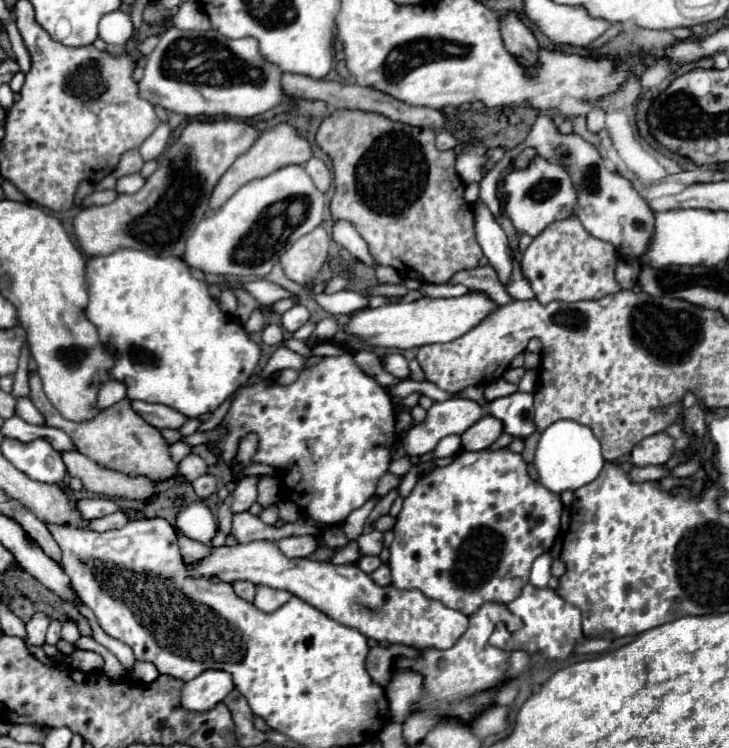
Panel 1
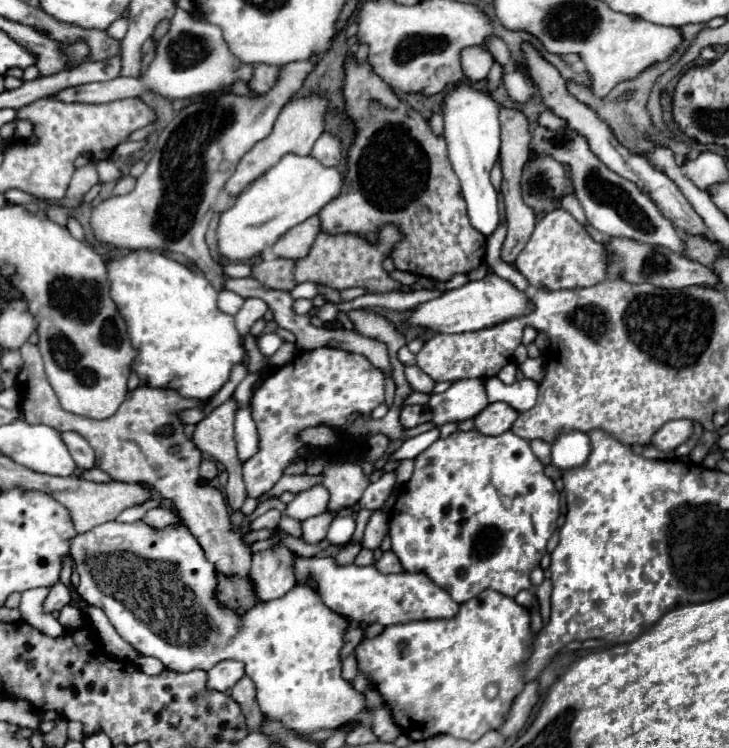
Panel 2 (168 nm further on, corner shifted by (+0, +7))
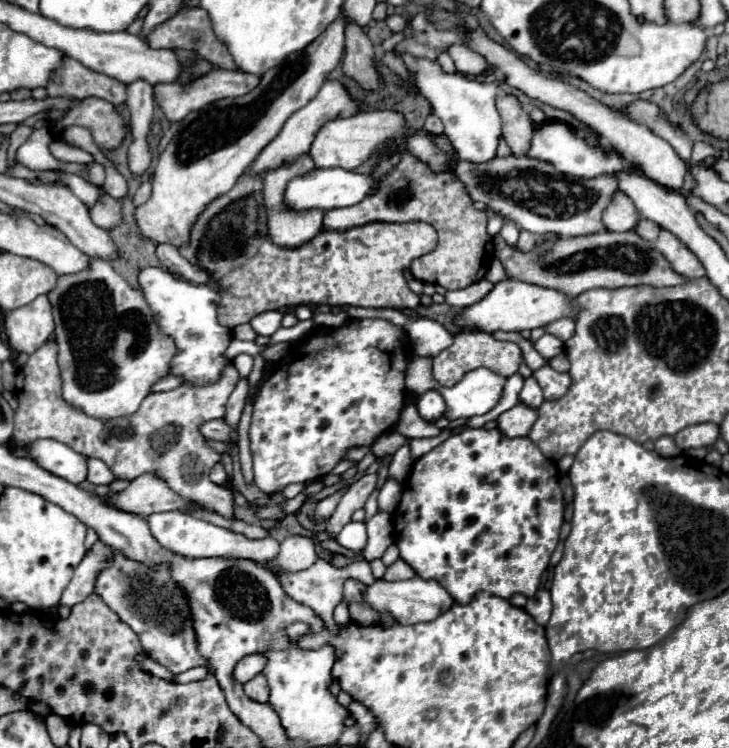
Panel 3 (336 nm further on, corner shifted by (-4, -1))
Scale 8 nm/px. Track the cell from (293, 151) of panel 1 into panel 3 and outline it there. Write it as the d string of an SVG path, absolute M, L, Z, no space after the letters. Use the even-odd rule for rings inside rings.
M326 80L324 86L320 88L320 92L316 94L316 98L312 98L304 108L300 108L298 112L294 112L286 124L282 126L280 134L258 154L256 162L254 162L254 168L252 172L254 174L262 174L270 168L278 168L282 164L288 164L288 162L294 162L298 156L306 154L310 150L310 144L318 132L318 128L326 122L326 120L334 120L334 118L348 118L348 116L354 116L360 112L360 104L358 100L354 100L350 96L350 92L338 82L338 80Z

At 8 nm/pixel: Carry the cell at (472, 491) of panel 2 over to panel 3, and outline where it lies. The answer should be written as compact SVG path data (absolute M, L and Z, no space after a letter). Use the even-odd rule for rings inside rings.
M466 428L460 430L456 434L452 434L448 440L444 440L440 446L436 446L432 452L424 454L422 458L418 458L412 466L412 472L408 476L408 480L404 482L404 494L402 500L398 504L398 508L394 510L394 538L396 538L396 546L400 548L400 558L406 560L420 578L424 580L436 580L438 584L442 584L450 596L458 602L458 604L468 604L474 594L488 590L494 596L500 598L510 598L512 594L524 594L524 596L534 596L534 592L538 590L540 584L540 576L546 570L550 556L558 544L558 534L560 534L560 526L564 520L564 500L562 500L562 490L558 486L558 468L554 464L554 460L546 458L542 454L542 450L528 438L508 438L500 428Z

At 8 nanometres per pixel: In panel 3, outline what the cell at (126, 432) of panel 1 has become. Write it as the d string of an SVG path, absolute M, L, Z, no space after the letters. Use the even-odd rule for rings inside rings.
M54 340L44 342L28 362L18 370L14 394L18 400L16 408L16 428L14 428L14 456L24 458L24 446L40 440L52 438L72 450L102 460L120 480L134 480L146 472L158 472L174 492L182 498L192 500L216 514L234 520L234 502L228 486L218 486L210 482L208 474L220 454L212 450L200 432L200 426L214 418L224 418L226 402L238 382L238 370L230 362L224 366L222 376L204 386L182 384L170 392L152 392L138 412L130 416L100 420L92 418L80 408L68 404L62 398L62 378L58 368L58 346Z

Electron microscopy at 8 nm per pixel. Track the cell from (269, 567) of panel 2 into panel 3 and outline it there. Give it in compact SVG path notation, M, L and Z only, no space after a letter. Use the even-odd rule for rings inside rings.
M288 536L282 546L276 560L264 564L264 568L272 570L276 576L280 570L286 572L300 572L310 568L318 560L316 556L316 540L308 536Z

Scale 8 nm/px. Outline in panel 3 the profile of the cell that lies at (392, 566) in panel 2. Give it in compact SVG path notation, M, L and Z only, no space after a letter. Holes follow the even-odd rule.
M396 560L392 566L388 566L384 580L406 580L406 578L414 578L416 572L404 562L404 560Z

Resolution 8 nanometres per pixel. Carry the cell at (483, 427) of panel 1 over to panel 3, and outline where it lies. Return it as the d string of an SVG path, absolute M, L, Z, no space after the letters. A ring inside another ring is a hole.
M518 402L514 408L510 408L508 412L504 412L500 418L498 418L498 428L508 436L508 438L514 438L514 436L528 436L530 428L534 426L538 418L538 410L536 408L530 408L522 402Z

